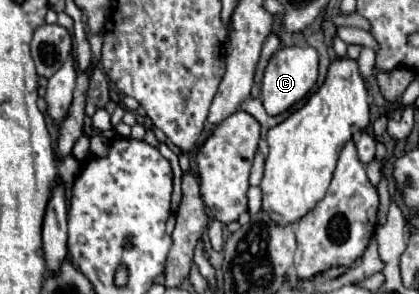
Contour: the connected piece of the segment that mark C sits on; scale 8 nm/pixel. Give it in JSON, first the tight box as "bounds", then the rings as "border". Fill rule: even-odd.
{"bounds":[261,46,319,116],"border":[[[291,46],[291,48],[281,48],[267,64],[263,84],[261,84],[261,102],[267,110],[269,116],[283,114],[289,110],[293,104],[303,100],[309,90],[315,86],[319,76],[319,58],[317,50],[311,46]]]}

